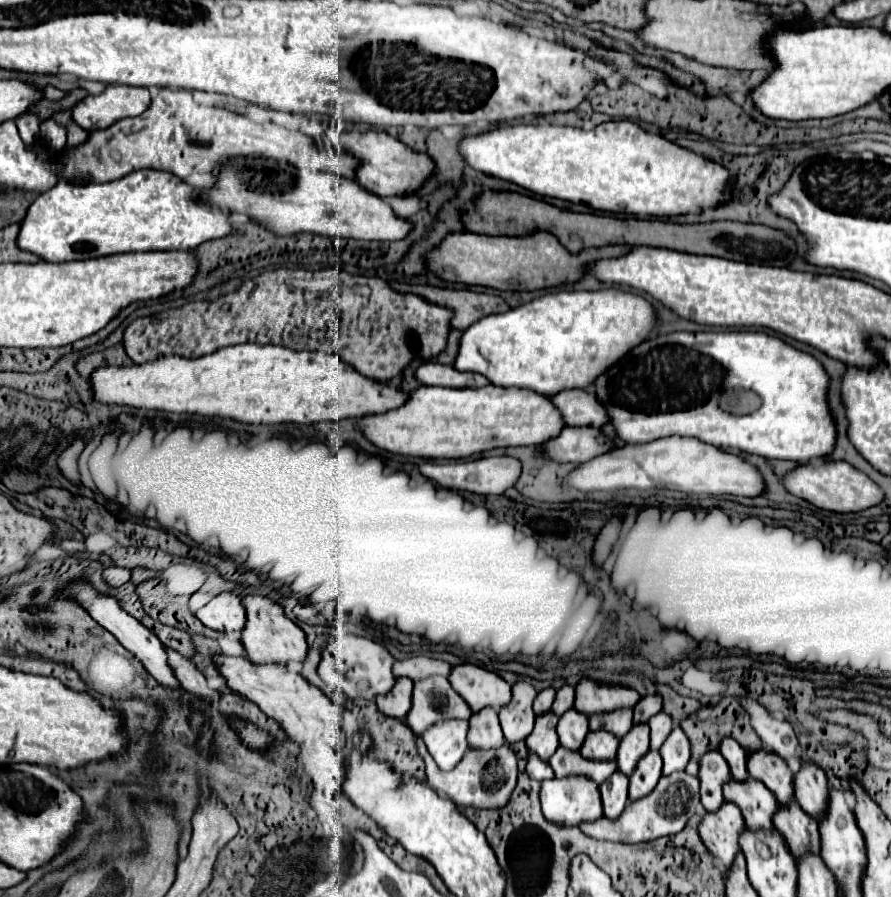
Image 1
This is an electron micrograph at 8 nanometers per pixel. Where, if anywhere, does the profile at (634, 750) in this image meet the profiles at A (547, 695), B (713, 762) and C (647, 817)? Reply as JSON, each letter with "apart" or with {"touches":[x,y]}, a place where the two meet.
{"A":"apart","B":"apart","C":"apart"}

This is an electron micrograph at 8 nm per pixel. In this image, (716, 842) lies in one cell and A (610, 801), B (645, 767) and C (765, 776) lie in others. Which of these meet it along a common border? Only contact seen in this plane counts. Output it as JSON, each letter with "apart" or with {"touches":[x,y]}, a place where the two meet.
{"A":"apart","B":"apart","C":"apart"}

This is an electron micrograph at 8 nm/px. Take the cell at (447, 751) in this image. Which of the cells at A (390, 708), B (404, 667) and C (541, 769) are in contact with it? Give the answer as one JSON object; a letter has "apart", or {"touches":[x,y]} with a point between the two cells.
{"A":"apart","B":"apart","C":"apart"}

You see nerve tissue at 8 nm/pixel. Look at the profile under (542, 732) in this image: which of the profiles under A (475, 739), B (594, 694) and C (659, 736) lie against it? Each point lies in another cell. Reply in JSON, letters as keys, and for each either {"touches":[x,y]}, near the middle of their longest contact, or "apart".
{"A":"apart","B":"apart","C":"apart"}

